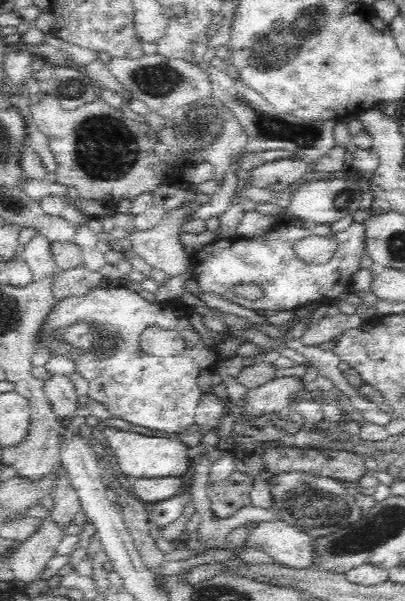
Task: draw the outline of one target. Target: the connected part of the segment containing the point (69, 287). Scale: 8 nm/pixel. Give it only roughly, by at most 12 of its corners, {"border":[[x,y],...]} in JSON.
{"border":[[84,265],[57,272],[52,293],[57,300],[100,285],[101,272]]}

